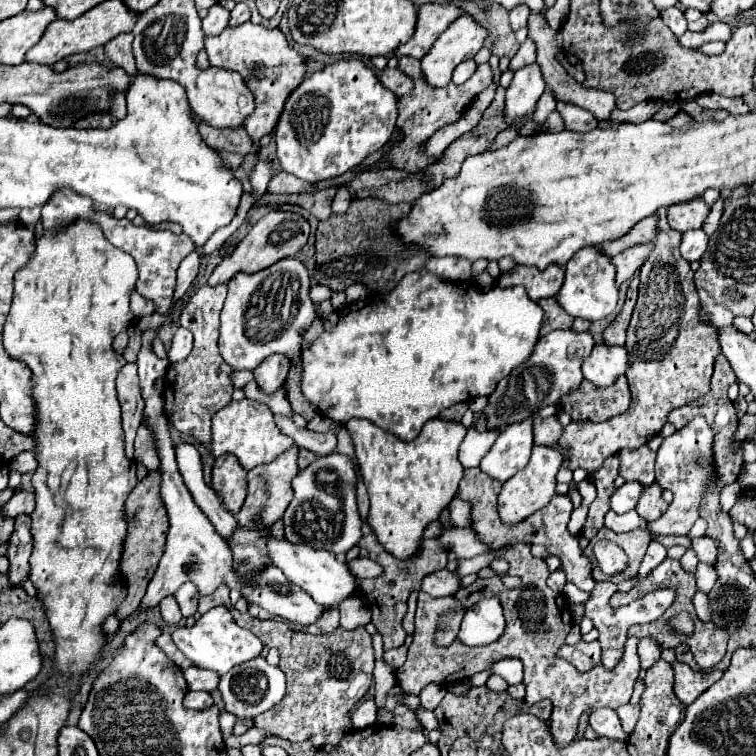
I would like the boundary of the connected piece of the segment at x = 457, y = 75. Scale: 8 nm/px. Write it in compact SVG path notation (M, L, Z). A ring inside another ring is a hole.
M464 60L464 62L460 62L460 66L456 66L456 70L454 70L452 82L454 82L454 84L466 82L466 80L476 72L476 68L478 68L478 64L476 64L474 60Z

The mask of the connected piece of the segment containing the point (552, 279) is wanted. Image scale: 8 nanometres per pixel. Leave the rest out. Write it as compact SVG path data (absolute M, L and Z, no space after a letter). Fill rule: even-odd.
M552 264L546 270L536 270L536 266L514 266L510 272L500 274L498 286L518 286L522 284L532 300L550 298L560 292L560 286L564 282L564 268L560 264Z

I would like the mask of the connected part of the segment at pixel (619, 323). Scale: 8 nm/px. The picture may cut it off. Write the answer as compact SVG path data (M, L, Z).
M632 278L622 312L620 312L620 314L616 316L616 320L604 330L604 342L606 342L606 344L624 346L624 342L626 342L626 330L628 330L628 324L630 324L630 318L632 318L632 310L634 310L634 306L636 306L636 294L638 294L638 278Z

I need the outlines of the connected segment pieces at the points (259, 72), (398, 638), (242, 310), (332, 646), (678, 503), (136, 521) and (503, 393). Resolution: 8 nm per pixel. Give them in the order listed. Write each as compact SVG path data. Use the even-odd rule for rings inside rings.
M252 22L240 24L236 28L226 28L220 36L208 36L204 48L212 66L230 68L238 72L244 78L246 86L252 90L256 110L244 120L244 130L252 138L252 144L258 148L260 138L274 130L288 94L298 88L298 84L304 80L308 58L290 46L280 28L268 30Z
M370 532L366 536L362 536L362 540L358 542L358 546L366 546L370 550L370 558L374 562L378 562L384 572L372 580L358 580L360 582L360 590L358 594L364 594L364 598L368 600L372 612L374 612L374 626L378 628L378 632L382 634L384 638L384 650L390 650L390 648L398 648L404 644L406 640L406 632L402 628L402 620L406 616L406 600L408 600L408 594L412 590L418 590L420 588L420 582L426 574L432 574L436 570L442 570L446 566L446 556L448 552L442 550L442 546L432 538L432 540L422 540L420 544L420 550L416 552L414 558L410 560L400 560L392 554L388 554L380 542L376 542L376 536Z
M284 258L272 266L268 266L268 270L256 272L256 274L234 274L234 278L230 278L228 282L228 296L222 308L222 326L220 326L220 354L222 358L234 368L234 370L254 370L266 356L280 352L280 354L288 354L288 358L294 358L300 354L300 342L304 336L304 330L308 330L308 326L314 322L316 318L316 304L310 298L310 276L306 266L298 260L298 258ZM276 274L278 280L286 280L286 294L290 294L290 316L286 316L286 326L280 322L280 318L276 318L274 322L268 322L266 326L260 328L252 328L252 320L248 318L248 310L252 308L254 296L260 290L262 282Z
M222 584L212 594L200 598L198 612L202 615L216 606L227 607L233 619L238 619L240 626L254 632L266 646L274 646L280 650L280 670L286 674L288 680L288 690L282 702L276 704L272 710L256 716L254 726L292 742L312 738L316 748L338 744L344 732L352 728L348 716L350 708L364 698L372 682L372 636L366 632L364 626L358 626L354 630L336 628L336 632L332 634L294 632L288 630L284 622L258 620L250 614L241 614L232 606L229 593L230 589Z
M700 416L692 418L692 422L688 426L676 430L668 438L664 438L664 442L658 448L658 456L656 456L656 482L662 488L672 490L674 500L672 500L668 512L664 512L658 520L648 524L650 532L684 536L694 526L696 518L700 518L700 506L702 506L704 498L708 498L710 488L714 488L718 482L712 442L714 442L712 428L708 426L706 418L700 418Z
M160 470L148 472L146 478L142 478L136 484L136 488L130 492L126 500L126 514L128 514L128 536L124 540L120 572L128 584L128 596L116 612L118 618L126 618L132 610L138 608L140 600L146 594L148 582L156 572L156 566L164 554L166 534L168 534L168 514L164 510L164 500L160 498Z
M554 330L538 340L532 356L524 362L524 366L516 368L510 378L504 378L494 394L490 394L490 404L482 414L488 418L488 428L500 428L514 422L522 422L536 414L538 410L556 404L564 394L576 390L582 382L582 362L592 352L594 338L586 332L574 330Z

